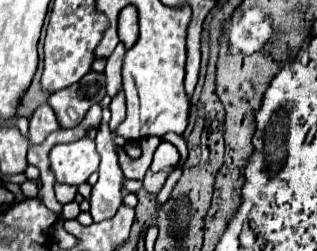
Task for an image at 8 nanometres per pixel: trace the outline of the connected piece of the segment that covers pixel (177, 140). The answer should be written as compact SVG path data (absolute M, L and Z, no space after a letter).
M169 132L162 136L161 140L168 141L177 148L180 154L180 161L176 167L181 166L188 157L188 147L185 138L182 135L177 135L173 132Z

